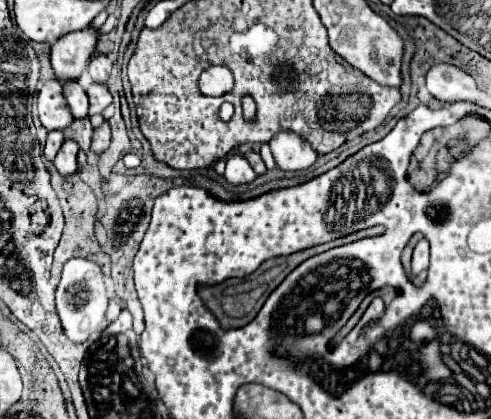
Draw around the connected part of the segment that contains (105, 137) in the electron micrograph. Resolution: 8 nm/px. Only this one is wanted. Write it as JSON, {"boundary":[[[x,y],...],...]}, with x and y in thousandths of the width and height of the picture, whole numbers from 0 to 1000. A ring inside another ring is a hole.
{"boundary":[[[210,291],[202,305],[193,305],[193,310],[189,310],[185,358],[189,358],[189,363],[198,363],[198,368],[206,368],[210,358],[218,358],[222,339],[226,339],[226,305],[222,305],[222,296],[218,296],[218,291]]]}

